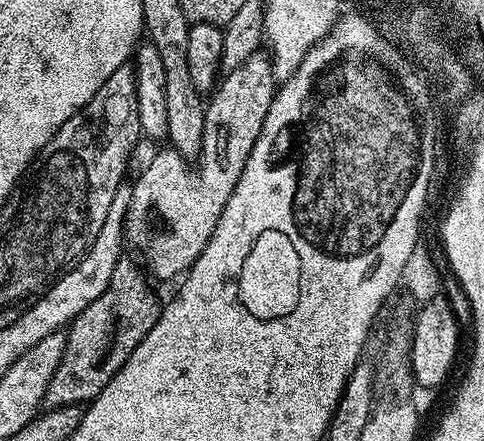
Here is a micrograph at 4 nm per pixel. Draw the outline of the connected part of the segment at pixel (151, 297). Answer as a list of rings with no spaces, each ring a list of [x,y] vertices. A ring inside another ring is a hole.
[[[121,258],[114,266],[113,277],[110,278],[112,341],[102,345],[101,348],[96,348],[95,342],[90,337],[84,336],[84,328],[80,322],[73,323],[67,329],[68,345],[62,362],[58,362],[58,370],[54,370],[54,378],[50,378],[50,386],[44,395],[45,409],[65,408],[71,404],[80,406],[95,400],[97,394],[112,381],[114,374],[122,370],[126,358],[134,354],[134,346],[138,346],[138,342],[142,342],[142,338],[146,338],[146,334],[154,330],[154,322],[158,322],[160,317],[162,300],[156,297],[155,290],[148,285],[149,277],[145,269],[135,259],[133,260]]]

